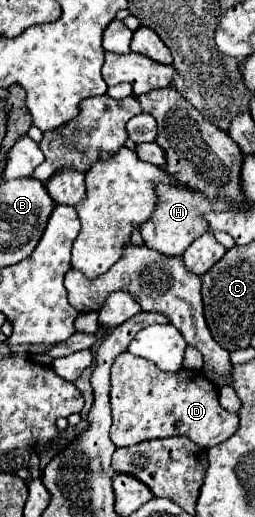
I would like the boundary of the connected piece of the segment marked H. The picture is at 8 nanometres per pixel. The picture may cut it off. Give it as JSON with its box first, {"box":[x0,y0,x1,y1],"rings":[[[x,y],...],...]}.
{"box":[140,185,234,257],"rings":[[[158,185],[158,199],[160,201],[156,213],[148,223],[142,225],[140,233],[150,249],[156,249],[166,257],[182,257],[184,251],[190,247],[190,243],[208,231],[208,223],[202,219],[202,213],[228,211],[234,207],[234,203],[230,201],[210,201],[198,191],[186,187],[174,187],[174,185]]]}

